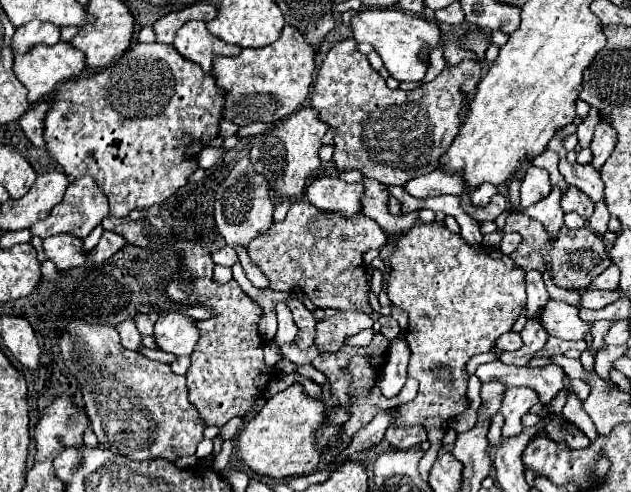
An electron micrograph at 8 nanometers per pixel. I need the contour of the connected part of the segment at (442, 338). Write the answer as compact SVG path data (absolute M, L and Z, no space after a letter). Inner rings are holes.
M416 221L416 225L396 243L396 253L392 255L390 265L392 279L388 285L388 297L394 305L402 307L410 315L410 325L406 331L406 341L412 349L408 377L420 383L414 401L392 409L392 421L396 427L424 425L428 417L438 417L440 421L448 423L468 409L470 401L466 397L466 363L470 361L470 357L494 349L498 337L508 333L520 317L520 309L526 303L524 271L516 267L510 255L504 255L498 247L468 245L462 235L446 229L442 221L436 221L432 225Z

